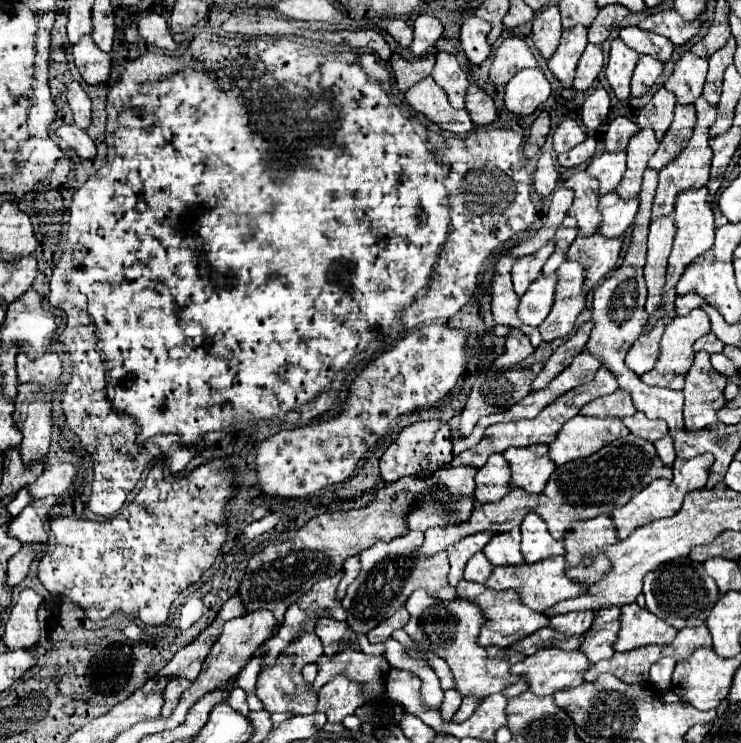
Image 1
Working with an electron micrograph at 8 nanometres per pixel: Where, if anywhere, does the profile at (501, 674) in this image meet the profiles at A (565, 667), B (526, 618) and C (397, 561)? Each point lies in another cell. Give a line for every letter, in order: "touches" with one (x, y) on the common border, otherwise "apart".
A: touches (511, 666)
B: touches (483, 624)
C: touches (428, 596)

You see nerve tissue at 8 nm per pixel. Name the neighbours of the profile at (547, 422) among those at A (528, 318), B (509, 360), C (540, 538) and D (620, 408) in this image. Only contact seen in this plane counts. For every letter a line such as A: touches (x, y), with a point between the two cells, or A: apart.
A: apart
B: apart
C: apart
D: touches (597, 397)

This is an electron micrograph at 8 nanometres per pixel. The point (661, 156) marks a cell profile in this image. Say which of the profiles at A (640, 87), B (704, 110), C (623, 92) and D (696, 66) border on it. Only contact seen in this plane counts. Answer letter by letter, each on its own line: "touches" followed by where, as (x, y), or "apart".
A: apart
B: touches (687, 142)
C: apart
D: touches (685, 104)

